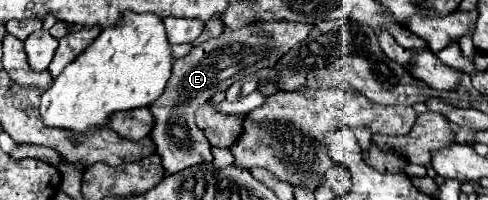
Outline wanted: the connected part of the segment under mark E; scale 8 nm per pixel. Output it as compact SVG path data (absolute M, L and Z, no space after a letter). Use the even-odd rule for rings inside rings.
M259 20L243 30L225 28L225 32L219 38L195 46L185 58L175 60L173 74L167 80L163 94L149 106L151 114L155 116L155 126L151 136L153 142L157 144L157 154L163 160L165 172L175 174L195 164L213 162L211 144L205 138L205 134L195 126L195 110L201 104L205 104L215 92L227 90L233 82L251 76L259 68L273 66L293 46L303 42L311 30L313 24L287 22L287 20L271 20L271 22ZM259 30L263 34L259 34Z

